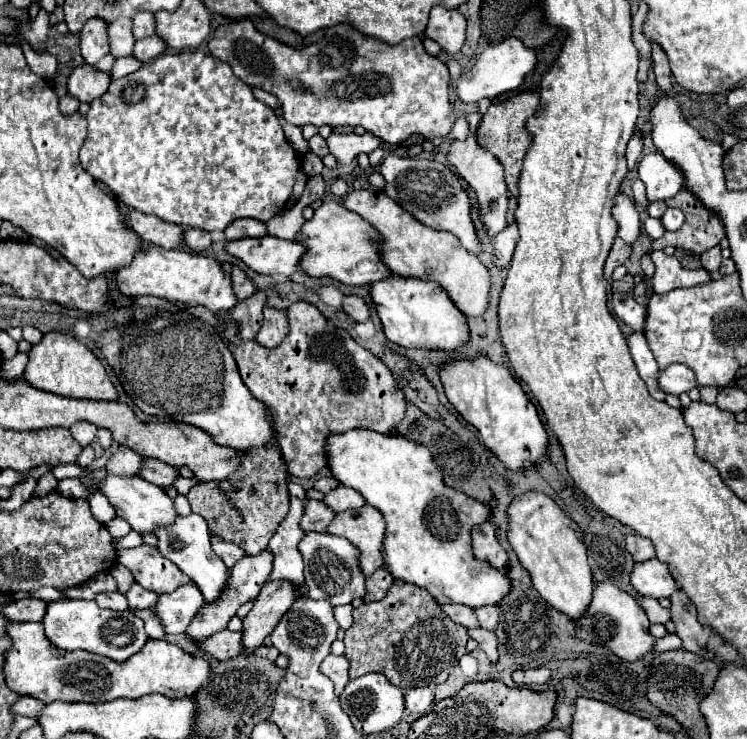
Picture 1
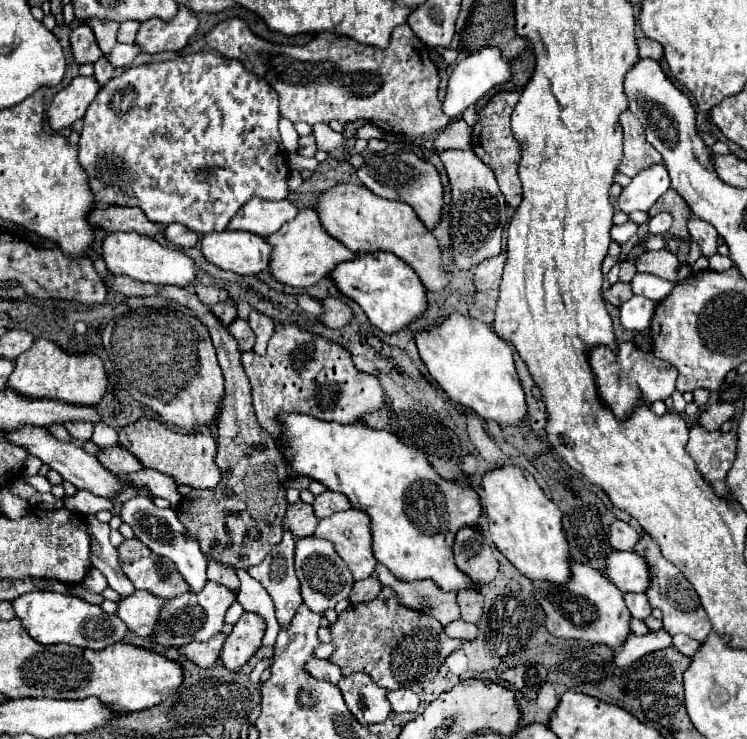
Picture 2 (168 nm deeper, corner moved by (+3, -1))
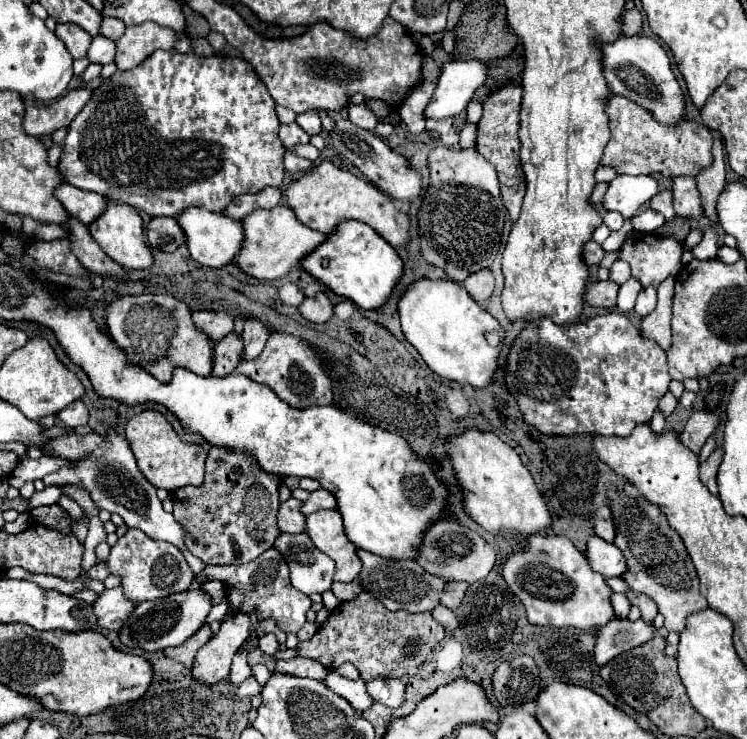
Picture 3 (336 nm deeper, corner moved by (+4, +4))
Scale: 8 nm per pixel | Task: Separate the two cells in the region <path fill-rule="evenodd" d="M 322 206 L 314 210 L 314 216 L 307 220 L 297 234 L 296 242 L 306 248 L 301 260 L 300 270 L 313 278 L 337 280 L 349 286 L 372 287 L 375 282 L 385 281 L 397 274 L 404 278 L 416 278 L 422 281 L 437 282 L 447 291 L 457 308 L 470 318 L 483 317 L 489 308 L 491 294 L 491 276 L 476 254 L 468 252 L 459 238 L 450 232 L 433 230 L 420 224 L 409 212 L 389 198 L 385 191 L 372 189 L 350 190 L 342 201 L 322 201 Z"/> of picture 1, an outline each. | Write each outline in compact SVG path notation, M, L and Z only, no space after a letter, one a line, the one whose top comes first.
M350 188L342 197L342 203L380 232L384 241L383 259L394 274L404 278L437 282L466 316L470 318L484 316L485 310L489 308L491 276L476 254L468 252L461 245L459 238L450 232L433 230L420 224L409 212L389 198L385 191Z
M322 201L322 206L314 210L314 216L311 220L307 220L301 227L301 231L297 234L296 242L300 242L306 248L305 255L301 260L300 270L313 278L327 278L337 280L349 286L372 287L375 282L385 281L392 277L394 272L383 259L384 241L379 231L371 226L370 222L363 220L356 212L348 210L343 206L342 201Z

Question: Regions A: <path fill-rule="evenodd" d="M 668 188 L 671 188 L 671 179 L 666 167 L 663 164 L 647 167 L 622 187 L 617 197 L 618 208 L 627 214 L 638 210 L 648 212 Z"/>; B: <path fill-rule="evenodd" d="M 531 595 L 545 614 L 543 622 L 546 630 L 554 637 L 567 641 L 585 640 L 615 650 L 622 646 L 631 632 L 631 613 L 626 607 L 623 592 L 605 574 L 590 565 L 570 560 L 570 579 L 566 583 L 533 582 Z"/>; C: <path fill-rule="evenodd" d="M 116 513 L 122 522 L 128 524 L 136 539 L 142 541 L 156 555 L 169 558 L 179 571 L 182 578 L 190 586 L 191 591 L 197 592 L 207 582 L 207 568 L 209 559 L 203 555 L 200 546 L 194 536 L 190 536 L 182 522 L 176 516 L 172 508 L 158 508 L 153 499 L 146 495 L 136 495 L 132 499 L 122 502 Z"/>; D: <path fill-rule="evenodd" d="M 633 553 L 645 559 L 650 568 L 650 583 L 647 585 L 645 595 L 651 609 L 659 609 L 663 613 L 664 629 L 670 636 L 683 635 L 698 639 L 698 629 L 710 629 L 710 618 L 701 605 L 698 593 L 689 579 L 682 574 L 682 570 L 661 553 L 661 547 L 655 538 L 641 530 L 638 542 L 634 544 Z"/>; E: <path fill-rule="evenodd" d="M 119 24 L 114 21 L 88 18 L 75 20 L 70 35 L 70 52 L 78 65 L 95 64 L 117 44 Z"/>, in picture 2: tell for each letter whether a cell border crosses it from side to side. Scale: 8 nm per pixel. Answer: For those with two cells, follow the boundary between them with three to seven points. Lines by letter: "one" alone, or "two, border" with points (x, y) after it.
A: one
B: one
C: one
D: one
E: two, border (74, 25), (77, 23), (85, 24), (91, 30), (96, 44), (103, 53)

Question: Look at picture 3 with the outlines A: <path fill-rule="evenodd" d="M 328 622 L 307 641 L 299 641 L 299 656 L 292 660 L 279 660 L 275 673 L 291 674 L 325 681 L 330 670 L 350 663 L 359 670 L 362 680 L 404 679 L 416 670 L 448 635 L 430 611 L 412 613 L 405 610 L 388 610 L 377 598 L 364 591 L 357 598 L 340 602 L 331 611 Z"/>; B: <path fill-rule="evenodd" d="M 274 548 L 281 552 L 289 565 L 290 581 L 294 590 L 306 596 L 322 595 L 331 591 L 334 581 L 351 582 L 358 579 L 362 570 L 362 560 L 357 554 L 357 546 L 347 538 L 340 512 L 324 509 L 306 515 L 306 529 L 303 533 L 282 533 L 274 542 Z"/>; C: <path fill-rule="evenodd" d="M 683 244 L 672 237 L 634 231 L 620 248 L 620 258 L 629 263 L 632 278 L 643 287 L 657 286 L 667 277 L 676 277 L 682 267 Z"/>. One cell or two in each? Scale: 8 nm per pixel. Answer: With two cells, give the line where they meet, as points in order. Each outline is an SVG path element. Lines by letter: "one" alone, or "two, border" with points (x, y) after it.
A: two, border (299, 656), (311, 657), (329, 670)
B: two, border (304, 531), (308, 538), (335, 563), (334, 580)
C: one

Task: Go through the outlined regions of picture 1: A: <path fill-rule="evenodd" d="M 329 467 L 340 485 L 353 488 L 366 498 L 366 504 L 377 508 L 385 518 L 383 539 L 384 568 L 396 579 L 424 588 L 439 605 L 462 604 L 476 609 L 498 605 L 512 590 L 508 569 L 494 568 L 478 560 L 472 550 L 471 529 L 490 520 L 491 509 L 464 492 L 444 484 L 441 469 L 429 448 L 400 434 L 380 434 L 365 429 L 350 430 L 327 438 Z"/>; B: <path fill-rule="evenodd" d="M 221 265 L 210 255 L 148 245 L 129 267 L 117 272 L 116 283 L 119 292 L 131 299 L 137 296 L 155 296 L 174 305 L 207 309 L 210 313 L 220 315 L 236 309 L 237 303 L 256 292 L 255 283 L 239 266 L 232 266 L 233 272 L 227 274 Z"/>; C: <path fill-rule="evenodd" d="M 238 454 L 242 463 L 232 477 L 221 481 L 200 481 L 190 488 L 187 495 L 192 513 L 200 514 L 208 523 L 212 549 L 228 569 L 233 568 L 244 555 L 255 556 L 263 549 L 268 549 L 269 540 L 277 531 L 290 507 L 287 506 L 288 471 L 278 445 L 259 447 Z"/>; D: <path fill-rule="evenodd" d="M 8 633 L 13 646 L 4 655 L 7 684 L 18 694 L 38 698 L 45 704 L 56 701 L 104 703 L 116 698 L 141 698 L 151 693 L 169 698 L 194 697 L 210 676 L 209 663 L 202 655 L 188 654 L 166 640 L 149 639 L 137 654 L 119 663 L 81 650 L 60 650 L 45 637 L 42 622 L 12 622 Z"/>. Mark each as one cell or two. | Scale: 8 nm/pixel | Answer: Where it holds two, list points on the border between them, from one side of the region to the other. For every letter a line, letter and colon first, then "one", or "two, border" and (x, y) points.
A: one
B: two, border (231, 274), (232, 288), (239, 301)
C: two, border (210, 533), (216, 532), (226, 540), (234, 541), (246, 554)
D: one

